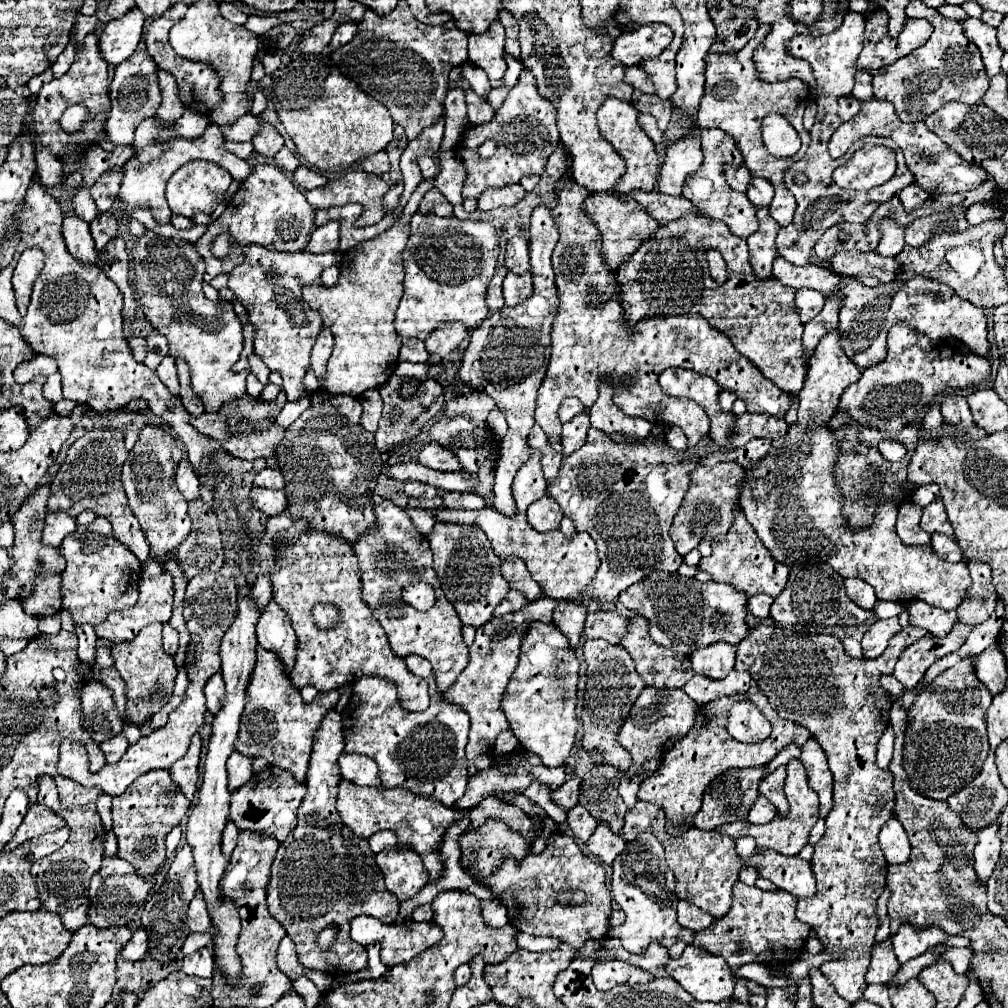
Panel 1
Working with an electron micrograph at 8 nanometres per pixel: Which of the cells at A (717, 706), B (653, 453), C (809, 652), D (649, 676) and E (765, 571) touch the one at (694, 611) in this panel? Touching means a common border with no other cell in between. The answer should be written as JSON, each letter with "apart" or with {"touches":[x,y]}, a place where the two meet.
{"A":"apart","B":{"touches":[644,578]},"C":{"touches":[744,639]},"D":{"touches":[658,643]},"E":{"touches":[730,585]}}

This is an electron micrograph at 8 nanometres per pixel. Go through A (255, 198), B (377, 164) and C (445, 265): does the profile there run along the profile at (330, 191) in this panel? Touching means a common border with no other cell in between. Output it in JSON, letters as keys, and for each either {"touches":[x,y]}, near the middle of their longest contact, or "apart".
{"A":{"touches":[308,201]},"B":{"touches":[371,173]},"C":"apart"}

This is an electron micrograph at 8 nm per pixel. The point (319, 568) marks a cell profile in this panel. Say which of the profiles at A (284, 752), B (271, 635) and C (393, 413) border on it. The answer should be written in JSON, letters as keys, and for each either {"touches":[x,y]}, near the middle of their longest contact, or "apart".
{"A":{"touches":[291,682]},"B":{"touches":[293,629]},"C":"apart"}

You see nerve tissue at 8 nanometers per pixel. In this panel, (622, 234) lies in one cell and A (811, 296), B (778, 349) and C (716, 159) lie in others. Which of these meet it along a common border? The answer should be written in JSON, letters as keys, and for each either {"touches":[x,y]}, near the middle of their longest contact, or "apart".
{"A":"apart","B":{"touches":[637,248]},"C":"apart"}

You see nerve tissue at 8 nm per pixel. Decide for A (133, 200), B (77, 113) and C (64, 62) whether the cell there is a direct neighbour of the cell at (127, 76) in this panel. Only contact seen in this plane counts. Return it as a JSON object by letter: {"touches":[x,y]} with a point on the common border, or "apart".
{"A":{"touches":[138,125]},"B":"apart","C":"apart"}

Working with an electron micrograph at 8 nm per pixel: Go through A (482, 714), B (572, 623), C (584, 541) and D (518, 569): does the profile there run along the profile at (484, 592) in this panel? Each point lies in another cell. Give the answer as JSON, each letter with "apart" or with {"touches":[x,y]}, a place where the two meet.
{"A":{"touches":[484,623]},"B":"apart","C":{"touches":[477,527]},"D":{"touches":[503,576]}}

